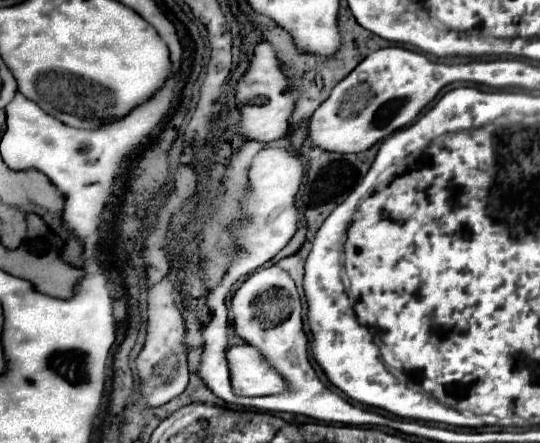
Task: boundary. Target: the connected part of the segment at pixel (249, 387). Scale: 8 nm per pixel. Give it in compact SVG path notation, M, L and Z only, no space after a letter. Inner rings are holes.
M253 345L231 347L227 361L231 365L231 385L237 395L277 395L289 387L283 375Z

